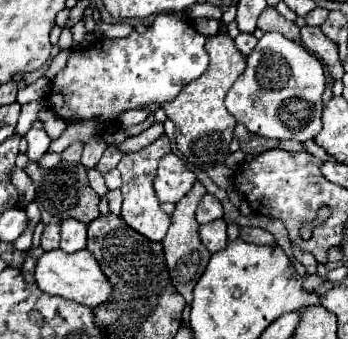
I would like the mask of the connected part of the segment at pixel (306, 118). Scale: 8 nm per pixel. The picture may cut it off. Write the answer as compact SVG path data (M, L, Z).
M266 32L260 38L258 46L252 50L252 54L246 58L246 62L248 62L246 70L238 76L238 80L230 88L230 94L226 94L226 108L236 118L236 122L242 122L250 132L264 138L274 138L274 140L290 138L298 142L314 138L322 128L320 114L322 114L324 70L320 60L298 42L288 40L278 32Z

